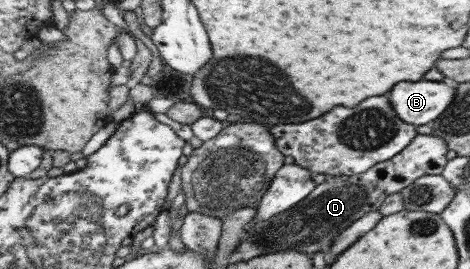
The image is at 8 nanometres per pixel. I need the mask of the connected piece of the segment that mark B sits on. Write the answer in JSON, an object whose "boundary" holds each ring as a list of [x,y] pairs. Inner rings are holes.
{"boundary":[[[442,81],[400,82],[388,92],[389,108],[406,124],[430,124],[450,105],[454,88]]]}

